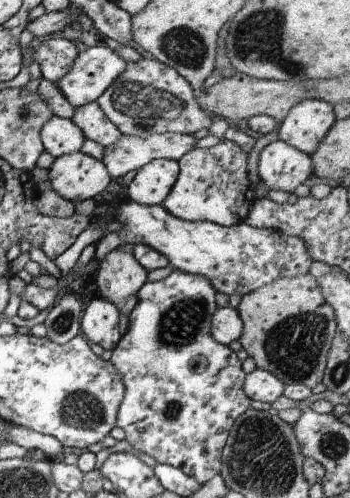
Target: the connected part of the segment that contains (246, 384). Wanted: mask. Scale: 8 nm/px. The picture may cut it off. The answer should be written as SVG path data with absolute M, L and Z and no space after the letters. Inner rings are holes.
M257 368L243 382L243 391L250 400L272 404L283 395L286 385L268 371Z

